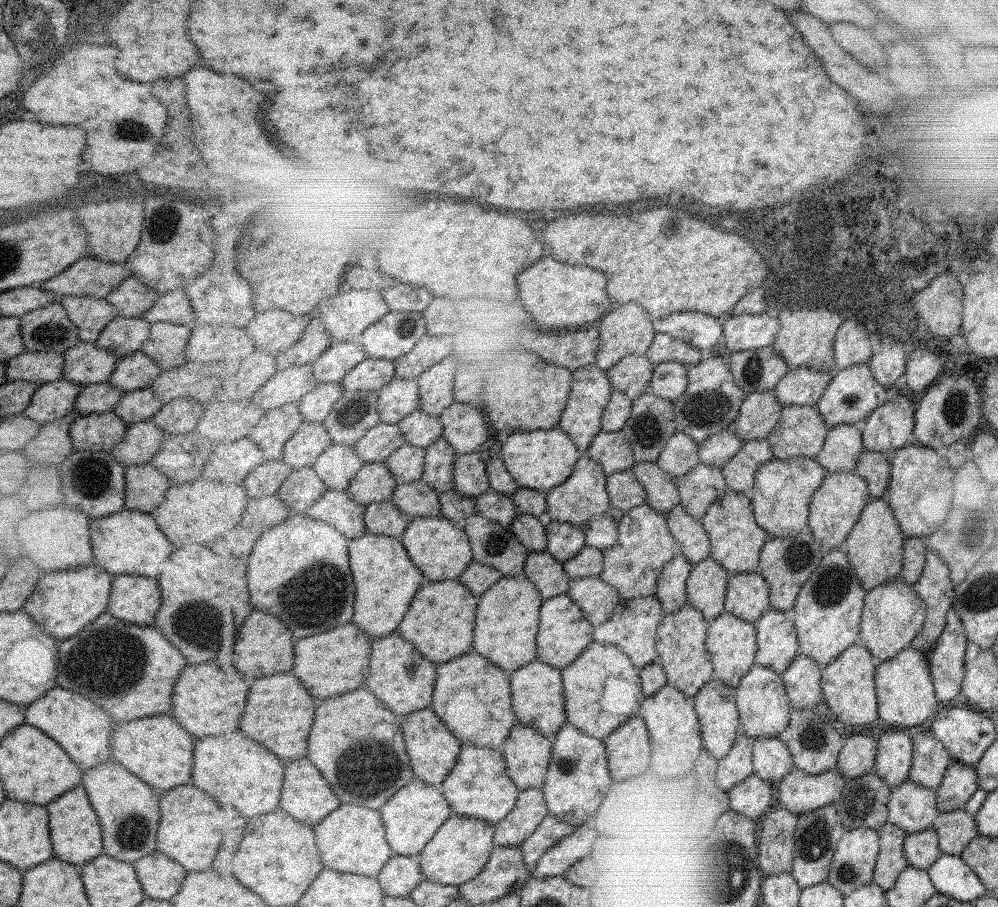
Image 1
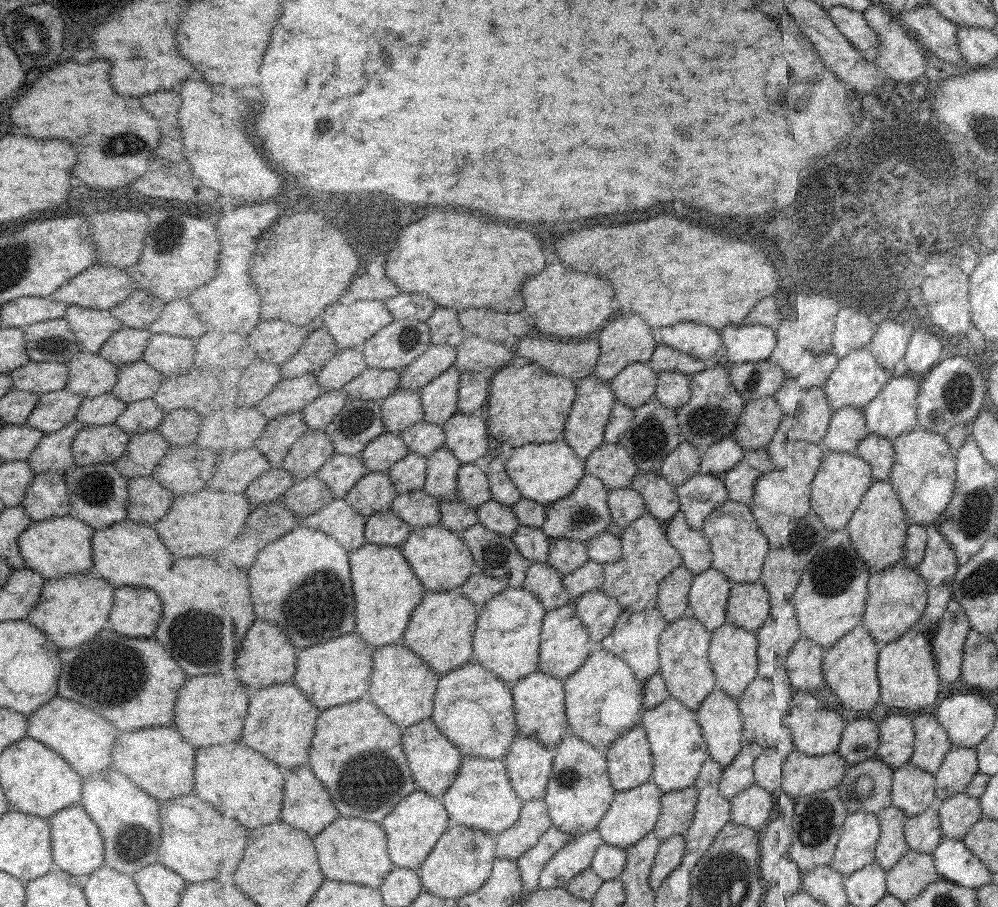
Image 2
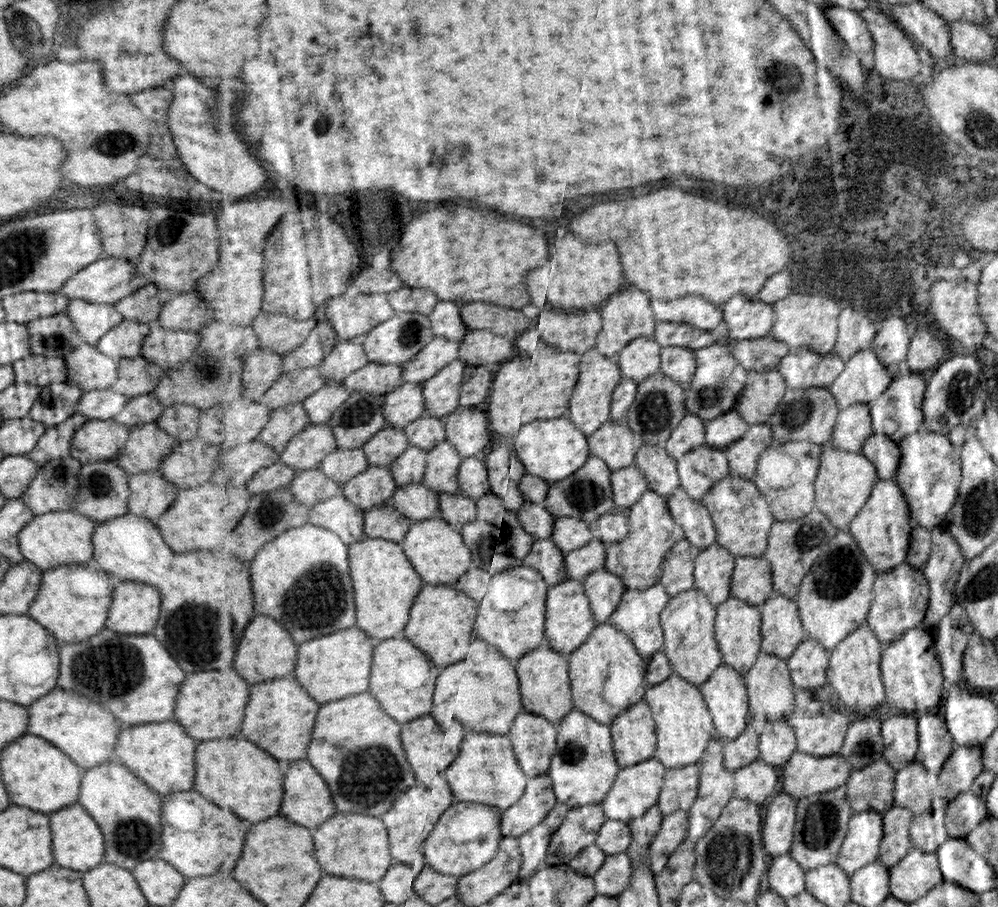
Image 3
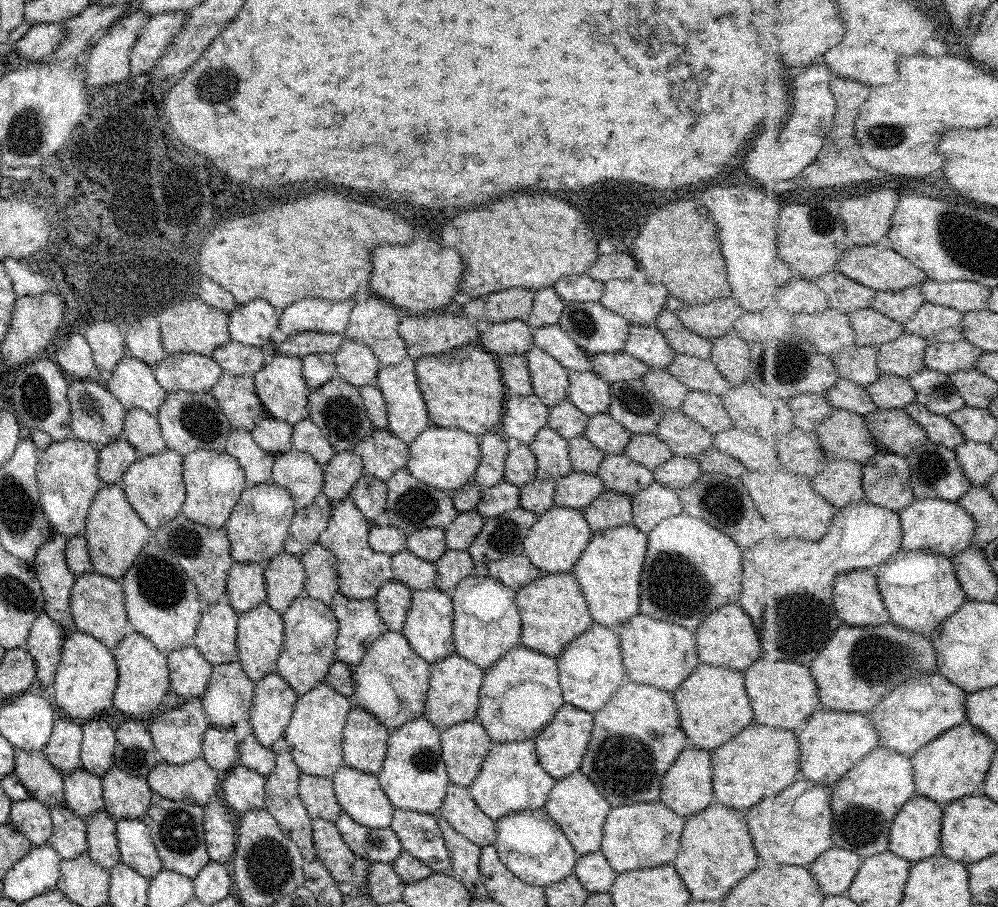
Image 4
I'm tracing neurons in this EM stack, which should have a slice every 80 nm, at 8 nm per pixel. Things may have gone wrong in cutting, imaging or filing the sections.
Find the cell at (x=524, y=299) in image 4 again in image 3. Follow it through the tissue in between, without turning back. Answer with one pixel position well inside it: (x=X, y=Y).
(x=477, y=316)

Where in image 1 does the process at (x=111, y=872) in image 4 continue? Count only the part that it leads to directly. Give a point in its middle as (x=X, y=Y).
(x=865, y=906)

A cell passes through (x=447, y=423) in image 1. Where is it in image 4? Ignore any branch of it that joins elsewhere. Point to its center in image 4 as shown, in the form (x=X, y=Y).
(x=522, y=416)

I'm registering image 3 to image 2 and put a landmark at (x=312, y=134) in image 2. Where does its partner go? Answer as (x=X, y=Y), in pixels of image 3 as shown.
(x=310, y=131)

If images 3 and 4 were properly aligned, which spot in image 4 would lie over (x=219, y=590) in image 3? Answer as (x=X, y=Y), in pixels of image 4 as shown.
(x=776, y=580)

